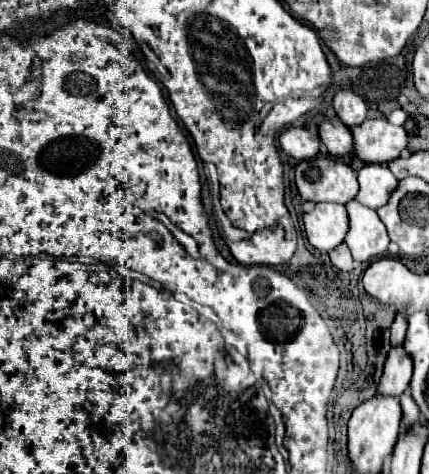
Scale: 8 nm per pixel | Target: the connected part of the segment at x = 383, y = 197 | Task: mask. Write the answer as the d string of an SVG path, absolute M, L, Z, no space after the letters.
M377 163L363 165L357 171L357 175L359 175L359 193L355 199L371 209L377 209L383 203L387 203L391 191L395 191L397 187L395 175L385 165Z

